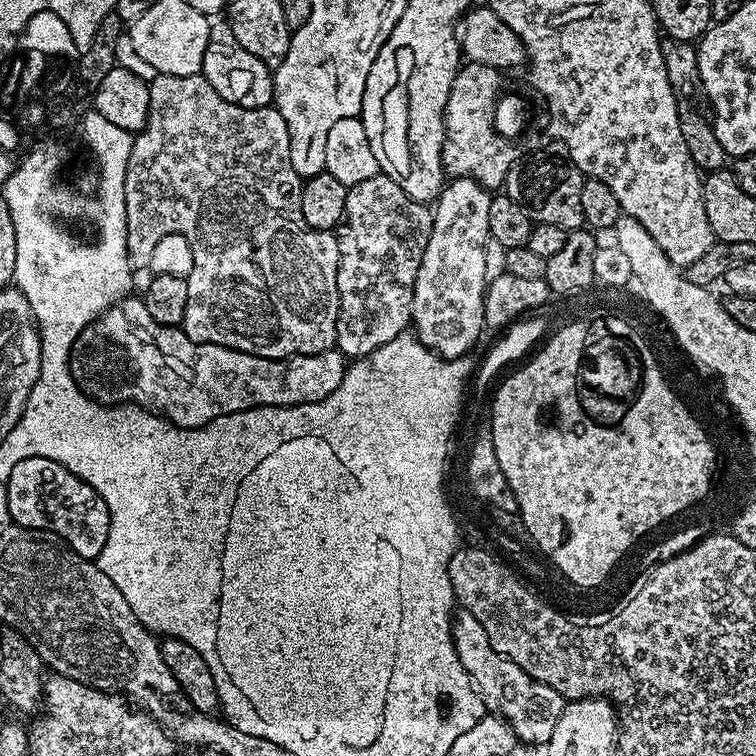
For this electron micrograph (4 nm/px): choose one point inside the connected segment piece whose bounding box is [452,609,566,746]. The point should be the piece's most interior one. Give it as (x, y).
(532, 709)

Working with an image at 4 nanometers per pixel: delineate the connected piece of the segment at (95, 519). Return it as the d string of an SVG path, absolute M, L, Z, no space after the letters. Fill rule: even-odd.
M26 458L25 461L18 462L18 465L14 466L10 478L5 483L9 516L13 523L24 528L51 533L84 560L93 561L101 553L109 533L109 510L105 500L85 480L78 478L72 471L66 470L53 459Z

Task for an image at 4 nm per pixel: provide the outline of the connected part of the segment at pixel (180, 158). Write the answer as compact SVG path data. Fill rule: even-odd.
M201 74L199 76L161 76L158 75L149 83L150 114L148 125L141 132L135 133L132 152L127 153L128 180L131 187L138 193L138 216L146 217L145 208L159 208L156 216L176 216L176 220L168 220L172 228L180 228L182 234L190 242L194 250L194 270L188 278L192 282L192 308L200 312L200 308L208 308L208 312L220 312L220 316L208 316L208 320L188 320L184 332L196 344L217 344L223 348L239 348L262 358L271 360L287 360L289 356L313 356L319 352L330 352L336 348L338 334L338 318L340 317L340 295L338 294L338 268L340 266L340 251L338 242L332 232L314 230L303 217L302 212L302 177L294 170L290 162L290 134L286 126L286 118L274 106L266 108L243 108L234 102L226 102L214 86Z

